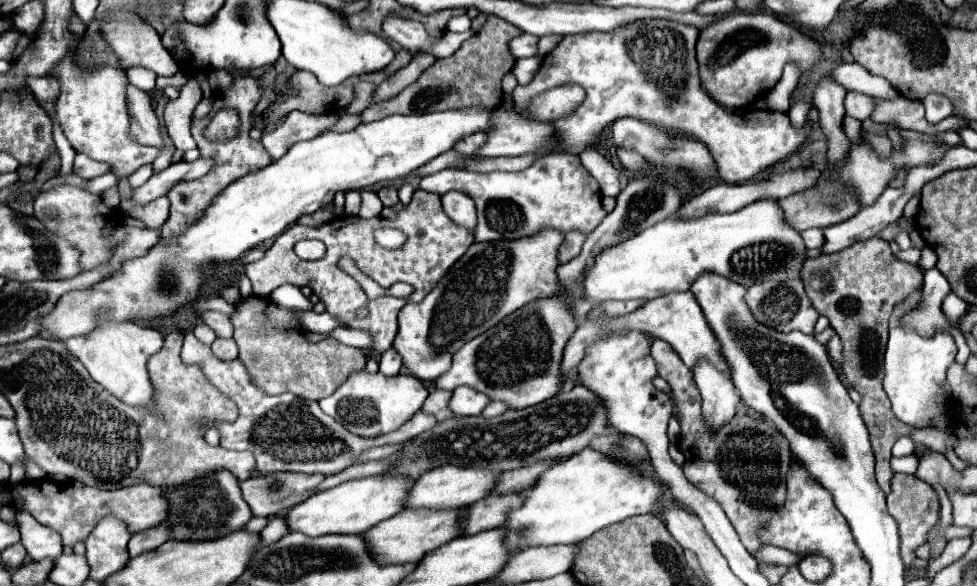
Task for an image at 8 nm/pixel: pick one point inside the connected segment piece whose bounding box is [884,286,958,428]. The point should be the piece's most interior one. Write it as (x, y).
(916, 367)

